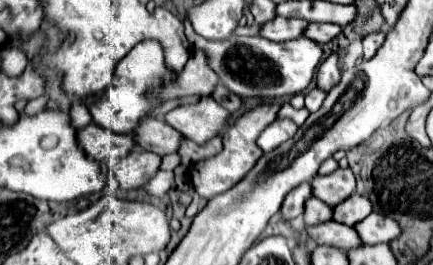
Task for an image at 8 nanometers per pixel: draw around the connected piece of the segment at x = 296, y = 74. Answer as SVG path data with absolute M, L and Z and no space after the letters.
M186 25L186 37L194 49L200 49L208 57L210 69L218 75L220 83L240 97L292 97L302 93L322 61L322 47L316 41L298 37L294 41L268 41L264 37L232 37L222 41L202 39Z

